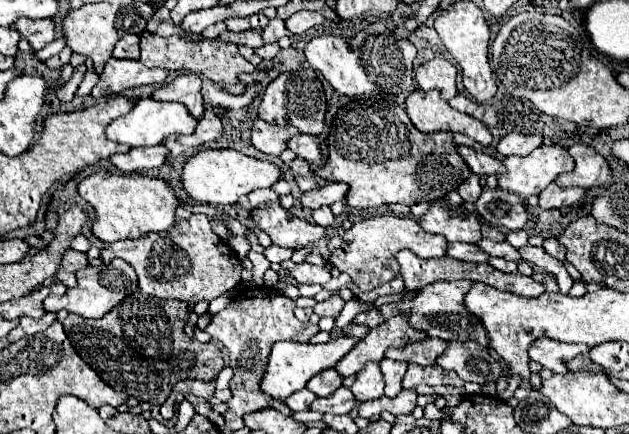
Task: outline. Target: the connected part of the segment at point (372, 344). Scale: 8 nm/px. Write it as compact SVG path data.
M399 314L395 318L385 320L381 326L371 328L367 338L359 340L353 350L347 354L347 358L343 358L343 362L339 362L339 366L335 366L335 370L339 374L343 374L343 378L357 374L367 360L383 360L383 352L391 346L399 348L405 346L407 342L419 342L425 340L427 336L423 332L415 332L409 324L407 324L407 314Z

